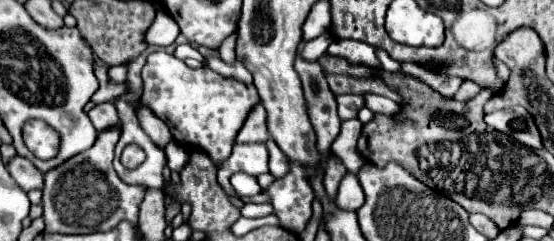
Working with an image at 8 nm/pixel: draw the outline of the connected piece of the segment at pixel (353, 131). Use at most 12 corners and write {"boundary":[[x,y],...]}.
{"boundary":[[358,118],[342,122],[332,152],[350,174],[366,162],[358,156],[356,140],[362,130]]}

